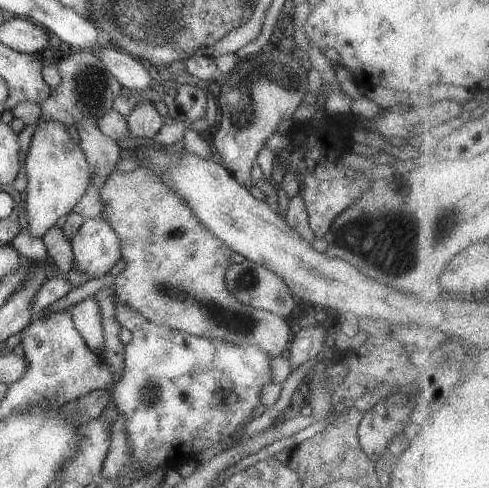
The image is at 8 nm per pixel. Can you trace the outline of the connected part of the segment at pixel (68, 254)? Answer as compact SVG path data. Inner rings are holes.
M56 224L52 225L46 231L46 234L43 234L42 242L47 248L47 254L52 258L59 271L68 275L77 270L71 242L65 237L60 227Z

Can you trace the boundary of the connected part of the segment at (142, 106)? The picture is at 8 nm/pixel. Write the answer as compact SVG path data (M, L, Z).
M137 99L132 111L126 117L131 136L140 138L140 140L152 140L164 124L163 117L150 100Z

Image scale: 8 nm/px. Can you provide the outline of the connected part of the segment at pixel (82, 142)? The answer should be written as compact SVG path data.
M66 49L59 57L57 64L61 79L51 90L48 98L41 102L40 120L55 120L67 127L74 126L79 134L79 145L82 147L86 160L93 172L90 186L80 202L74 206L74 212L80 213L85 219L90 217L103 218L109 222L107 213L99 195L99 188L109 179L109 174L116 170L116 163L120 159L120 147L116 141L106 136L99 127L103 116L114 110L112 104L120 96L120 81L110 74L109 68L96 52L92 50L78 51Z

